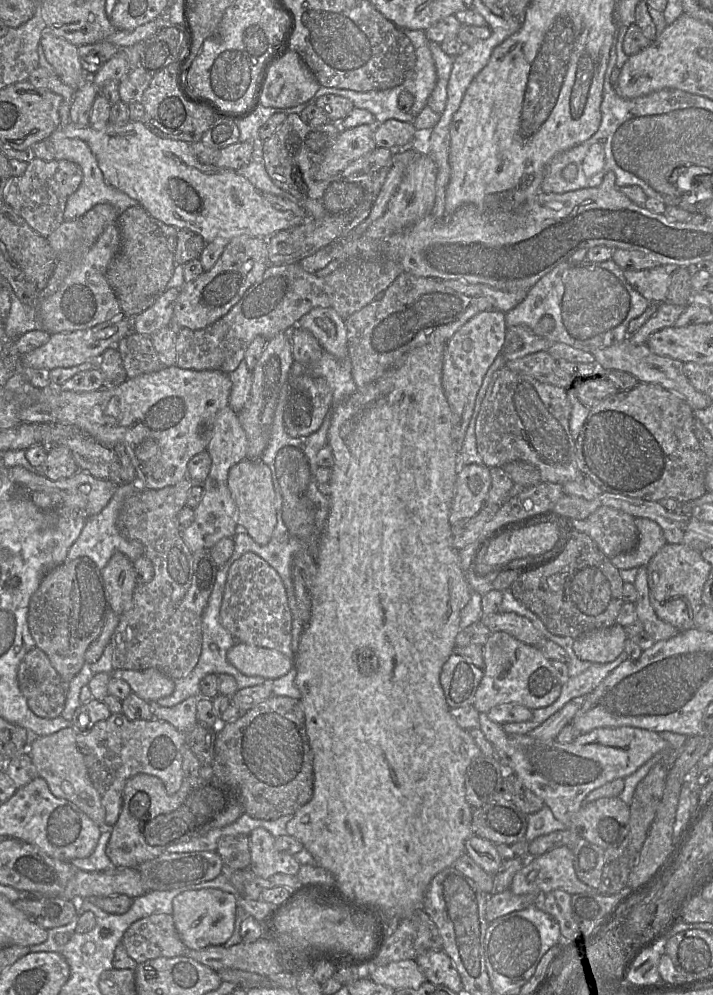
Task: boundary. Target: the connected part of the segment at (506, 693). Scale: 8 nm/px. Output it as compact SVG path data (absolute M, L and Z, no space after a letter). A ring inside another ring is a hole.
M506 632L492 633L483 645L484 675L475 693L474 707L487 713L500 704L516 703L530 710L553 704L562 692L551 661L535 646L523 643Z

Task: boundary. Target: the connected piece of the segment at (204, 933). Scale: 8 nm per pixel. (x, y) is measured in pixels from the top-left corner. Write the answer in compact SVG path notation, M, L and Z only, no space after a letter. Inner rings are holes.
M215 888L182 892L173 899L173 921L176 931L189 950L221 946L232 936L237 915L234 895Z

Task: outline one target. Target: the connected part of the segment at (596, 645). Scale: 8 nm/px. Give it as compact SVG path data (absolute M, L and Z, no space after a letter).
M616 624L579 636L573 648L581 660L605 664L614 661L624 651L627 639L625 628Z

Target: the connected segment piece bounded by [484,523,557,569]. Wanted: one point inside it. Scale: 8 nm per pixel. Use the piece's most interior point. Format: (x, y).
(531, 542)

